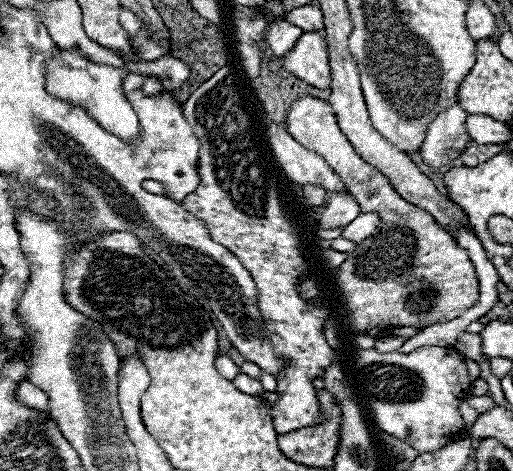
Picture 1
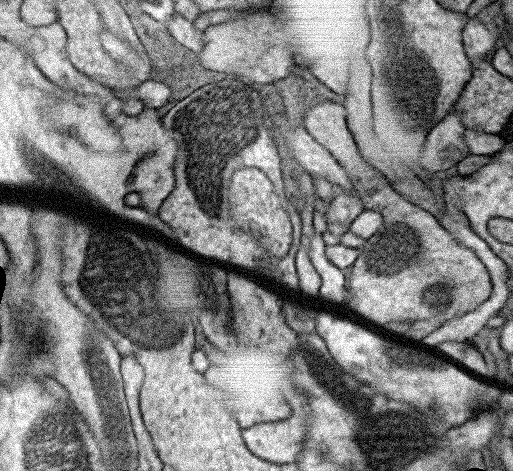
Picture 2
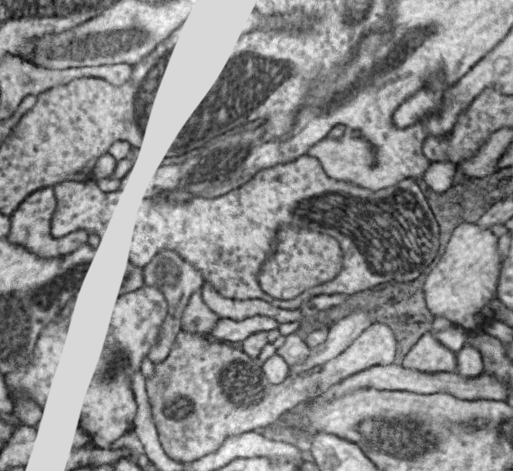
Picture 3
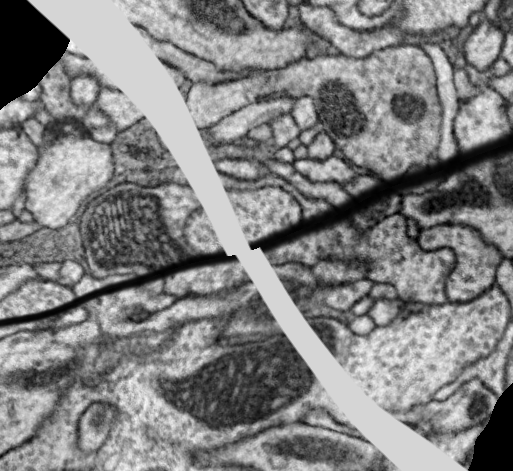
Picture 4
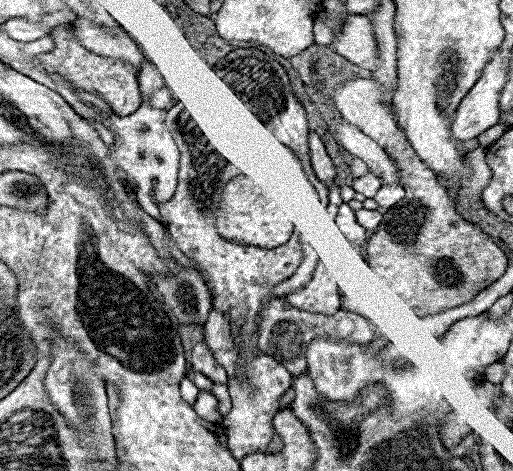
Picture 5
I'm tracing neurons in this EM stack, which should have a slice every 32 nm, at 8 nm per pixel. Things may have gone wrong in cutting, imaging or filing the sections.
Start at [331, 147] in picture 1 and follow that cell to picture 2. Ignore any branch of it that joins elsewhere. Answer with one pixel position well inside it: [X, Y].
[414, 279]

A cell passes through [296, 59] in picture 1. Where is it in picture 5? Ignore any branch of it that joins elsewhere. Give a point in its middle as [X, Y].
[359, 46]

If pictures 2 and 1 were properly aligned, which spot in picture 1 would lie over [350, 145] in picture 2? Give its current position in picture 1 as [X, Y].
[346, 147]

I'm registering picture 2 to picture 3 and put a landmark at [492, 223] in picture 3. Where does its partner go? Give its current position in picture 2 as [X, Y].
[194, 35]

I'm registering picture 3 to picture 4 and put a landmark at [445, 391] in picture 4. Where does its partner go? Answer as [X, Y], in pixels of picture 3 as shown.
[28, 105]

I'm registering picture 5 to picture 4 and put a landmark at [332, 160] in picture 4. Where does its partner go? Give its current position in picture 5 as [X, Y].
[361, 230]

